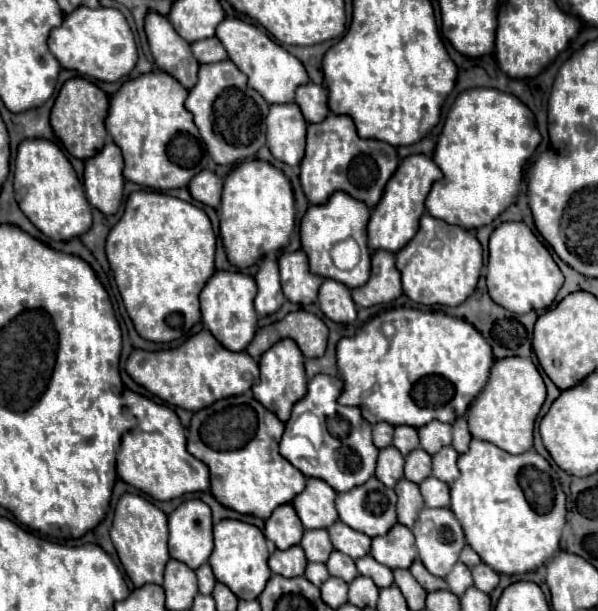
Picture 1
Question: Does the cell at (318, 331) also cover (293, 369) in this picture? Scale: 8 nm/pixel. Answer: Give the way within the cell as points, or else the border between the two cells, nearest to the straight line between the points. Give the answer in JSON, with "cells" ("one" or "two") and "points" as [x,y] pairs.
{"cells":"two","points":[[258,361],[281,338],[292,338],[292,341],[299,345],[306,359]]}

